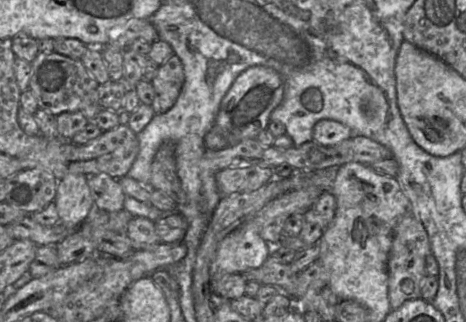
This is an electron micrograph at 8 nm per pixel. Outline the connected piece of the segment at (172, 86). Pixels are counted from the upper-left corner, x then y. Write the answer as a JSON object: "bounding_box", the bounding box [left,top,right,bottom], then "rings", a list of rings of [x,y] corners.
{"bounding_box":[150,53,184,114],"rings":[[[175,53],[159,66],[156,76],[150,81],[155,90],[151,105],[155,114],[165,113],[175,104],[184,78],[182,62]]]}

